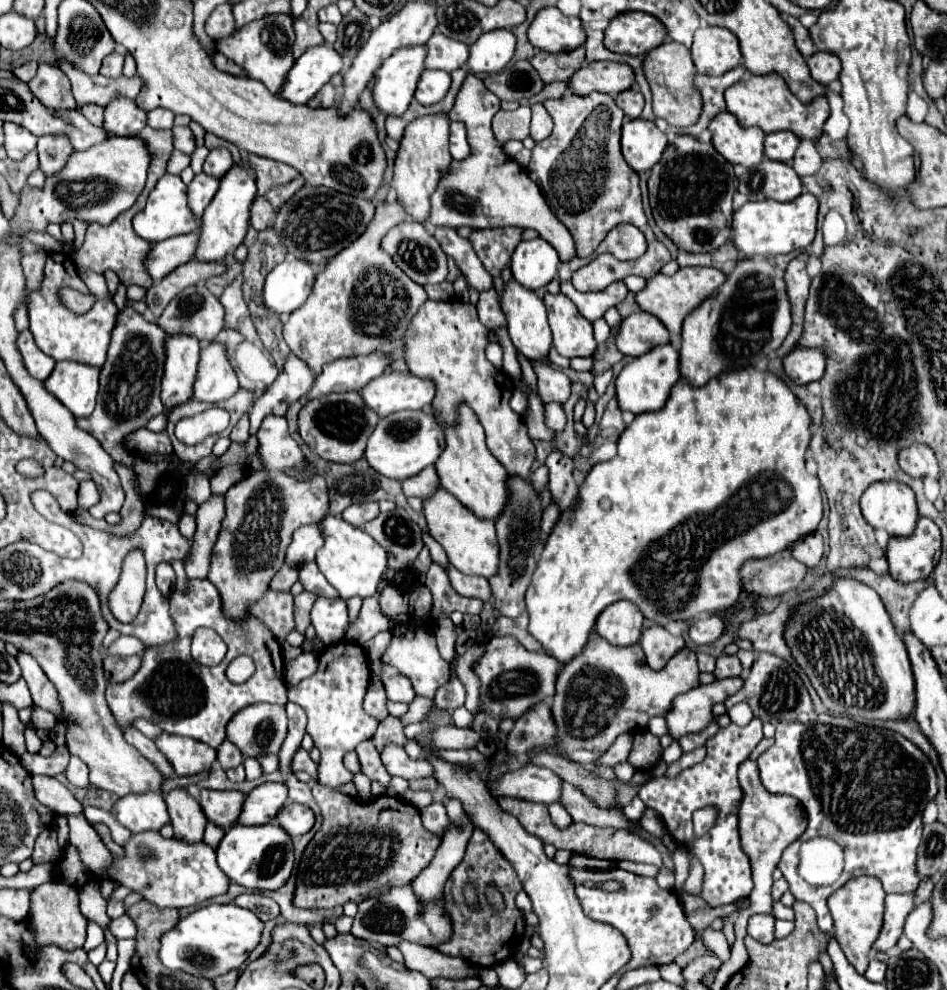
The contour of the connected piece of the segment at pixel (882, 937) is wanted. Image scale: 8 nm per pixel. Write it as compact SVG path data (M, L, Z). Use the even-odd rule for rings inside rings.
M888 894L886 896L886 912L884 912L884 926L872 944L874 950L886 952L896 946L898 938L904 930L904 920L914 908L914 894Z

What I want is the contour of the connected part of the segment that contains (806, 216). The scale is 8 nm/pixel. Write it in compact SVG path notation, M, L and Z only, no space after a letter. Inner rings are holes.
M804 192L790 202L774 202L774 200L746 202L740 210L734 212L732 242L748 258L768 254L778 256L798 248L806 248L816 234L816 214L818 214L818 198L810 192Z

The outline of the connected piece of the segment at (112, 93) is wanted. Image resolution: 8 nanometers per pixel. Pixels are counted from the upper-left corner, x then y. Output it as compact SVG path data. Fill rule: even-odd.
M68 62L58 64L66 76L72 82L72 94L76 100L76 110L82 110L86 104L98 104L106 106L118 96L136 98L138 90L142 88L142 80L138 76L134 78L104 78L104 76L88 76L76 68L72 68Z

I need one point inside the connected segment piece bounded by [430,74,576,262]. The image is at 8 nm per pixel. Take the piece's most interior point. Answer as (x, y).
(483, 191)

